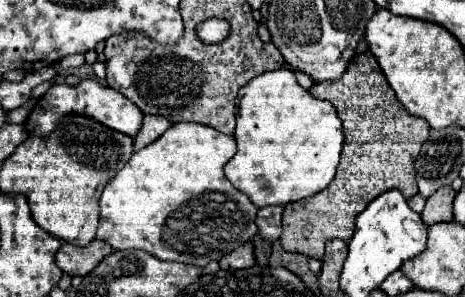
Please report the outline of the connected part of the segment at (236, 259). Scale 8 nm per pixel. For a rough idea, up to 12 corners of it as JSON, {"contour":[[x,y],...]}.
{"contour":[[245,242],[221,258],[221,268],[255,264],[253,244]]}

